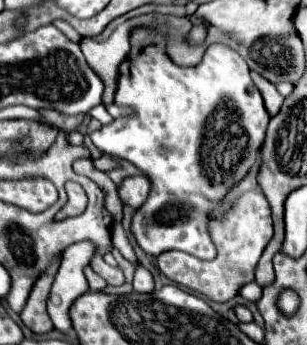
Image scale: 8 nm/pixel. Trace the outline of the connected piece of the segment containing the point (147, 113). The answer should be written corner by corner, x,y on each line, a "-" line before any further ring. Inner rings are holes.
136,29
132,33
132,51
120,65
116,105
130,107
134,115
118,117
110,125
90,135
92,143
108,155
128,159
142,169
151,182
151,191
146,203
132,217
132,233
136,243
150,255
164,251
184,251
198,259
210,261
216,257
216,247
208,235
206,223
210,211
234,187
256,163
270,115
264,109
260,91
250,79
246,61
228,45
210,45
212,51
196,67
178,67
164,51
164,39
150,29

